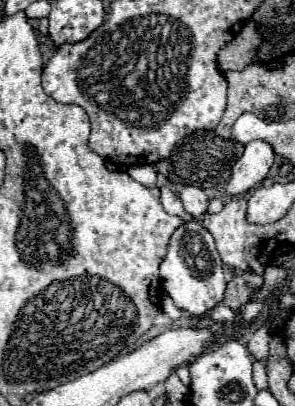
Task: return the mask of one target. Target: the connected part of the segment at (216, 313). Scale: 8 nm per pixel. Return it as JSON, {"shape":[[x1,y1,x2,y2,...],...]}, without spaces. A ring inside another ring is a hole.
{"shape":[[215,305,215,307,211,307,209,311,207,311,207,317,211,317,213,321,219,321,219,323,227,323,227,321,235,321,237,319,237,315,235,315,235,311,231,311,229,307,225,307,225,305]]}

